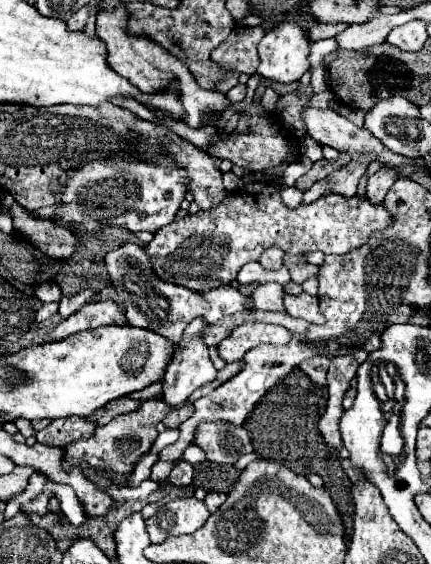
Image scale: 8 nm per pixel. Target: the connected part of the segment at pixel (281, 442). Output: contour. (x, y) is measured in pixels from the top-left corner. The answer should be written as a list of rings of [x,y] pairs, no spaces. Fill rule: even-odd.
[[[292,369],[280,383],[276,383],[264,395],[262,401],[256,403],[254,411],[244,421],[244,427],[250,431],[254,453],[258,457],[278,461],[298,475],[308,475],[308,473],[322,475],[326,489],[336,497],[338,501],[336,507],[350,531],[350,523],[354,515],[354,501],[350,495],[352,481],[340,463],[338,451],[328,447],[318,431],[318,419],[326,411],[326,399],[328,399],[326,387],[312,383],[300,369]]]

